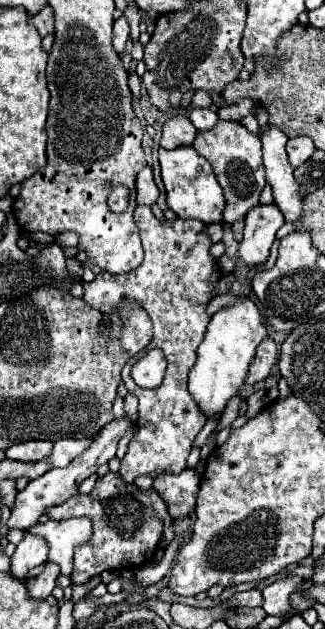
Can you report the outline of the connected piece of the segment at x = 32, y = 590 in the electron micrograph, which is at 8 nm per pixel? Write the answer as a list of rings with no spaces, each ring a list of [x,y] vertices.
[[[48,562],[48,564],[46,564],[46,570],[44,570],[40,576],[26,580],[28,596],[30,596],[32,600],[46,600],[46,598],[52,594],[54,586],[56,586],[58,574],[60,574],[58,566],[50,566],[50,562]]]

